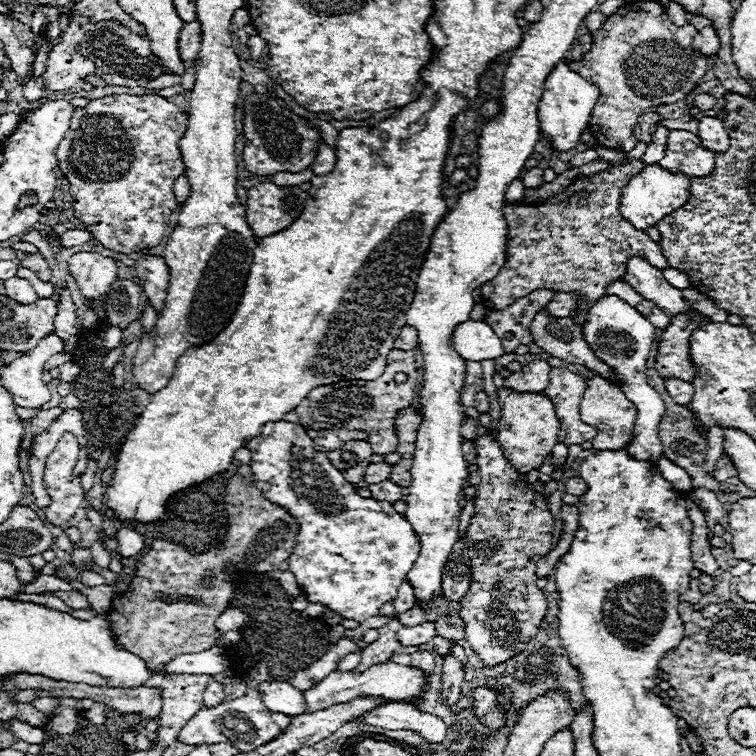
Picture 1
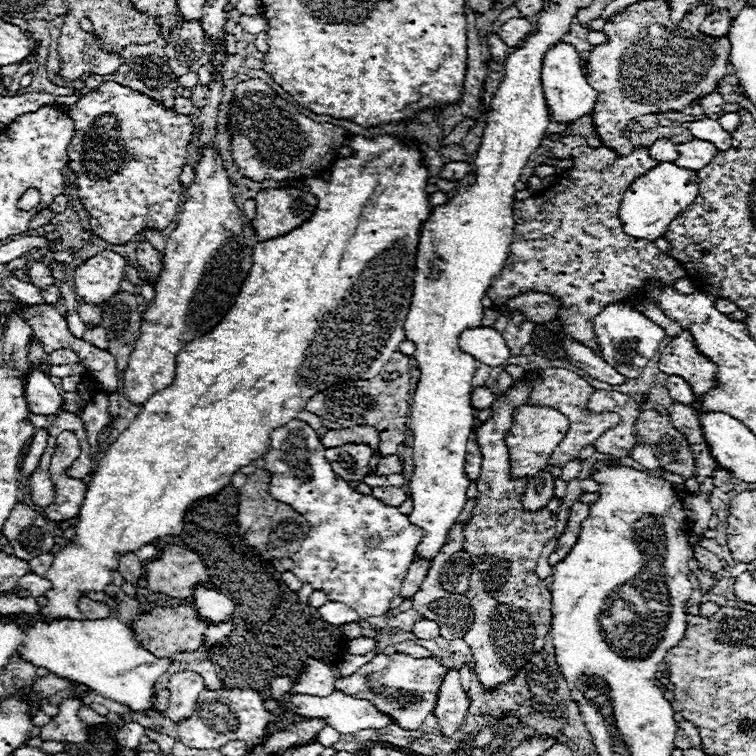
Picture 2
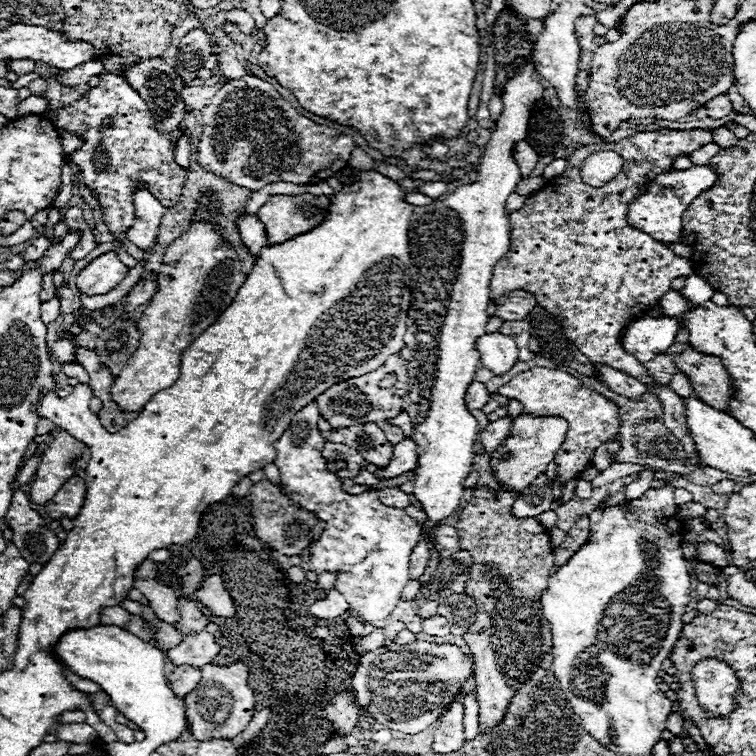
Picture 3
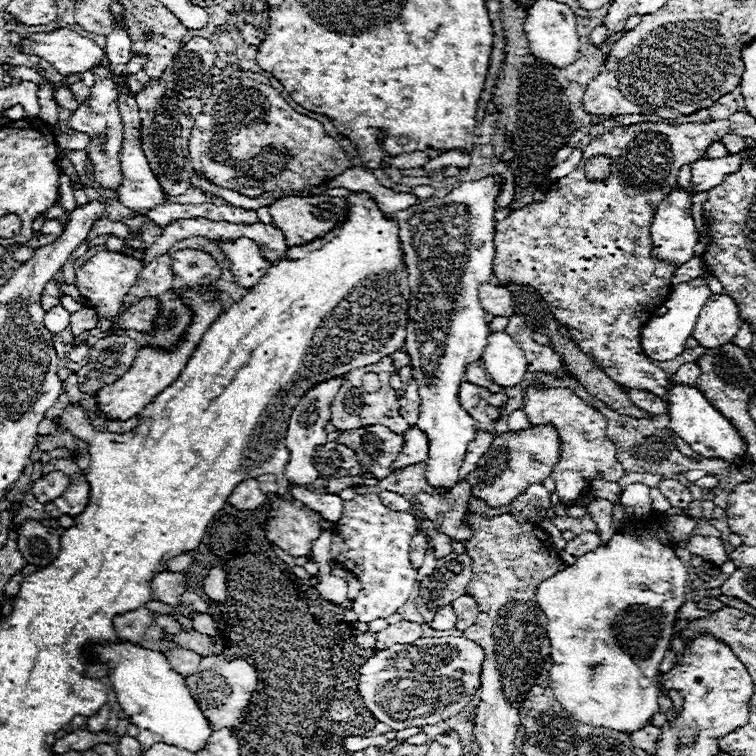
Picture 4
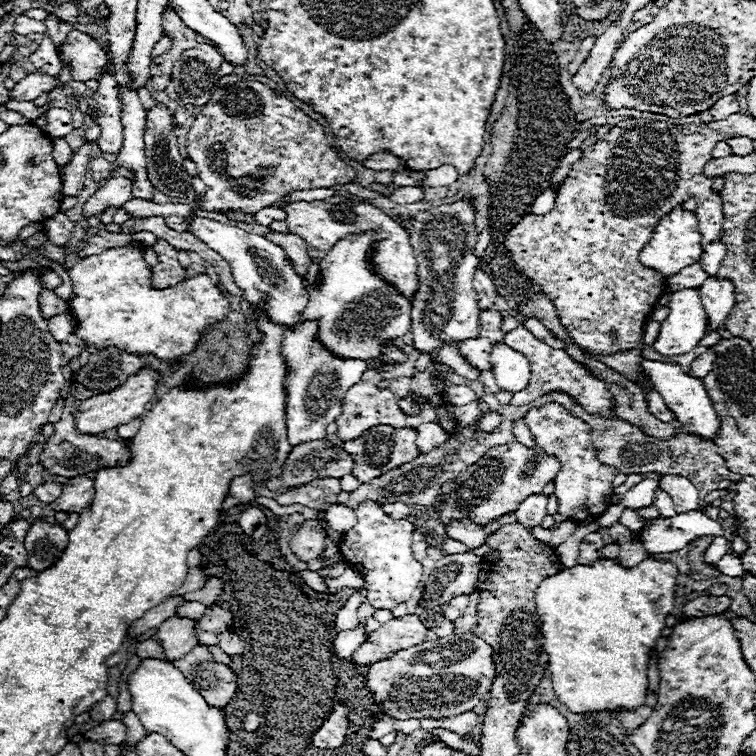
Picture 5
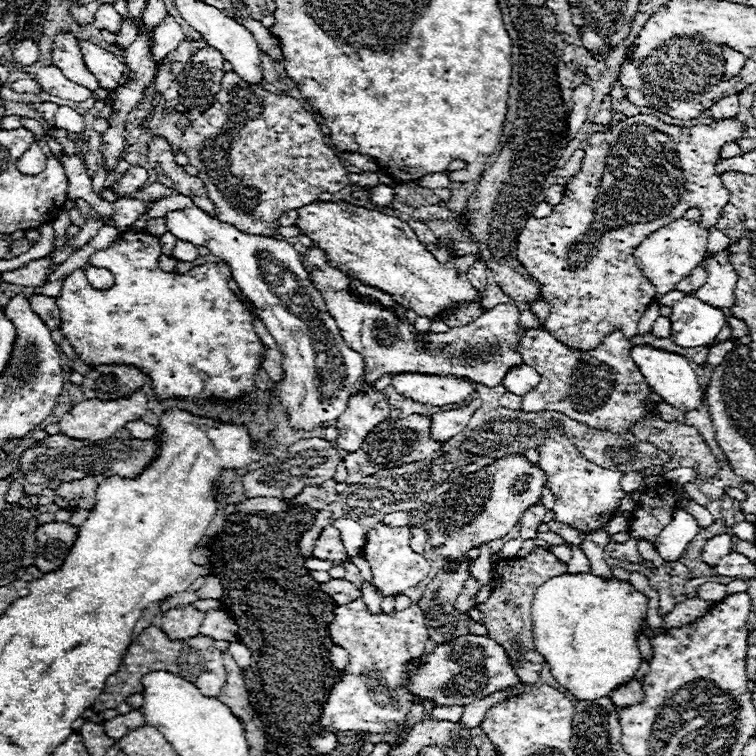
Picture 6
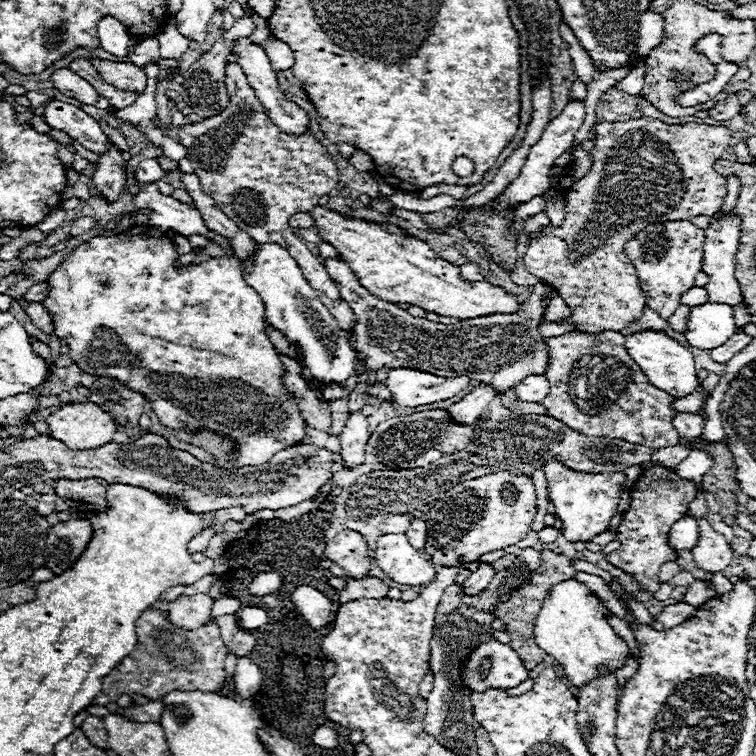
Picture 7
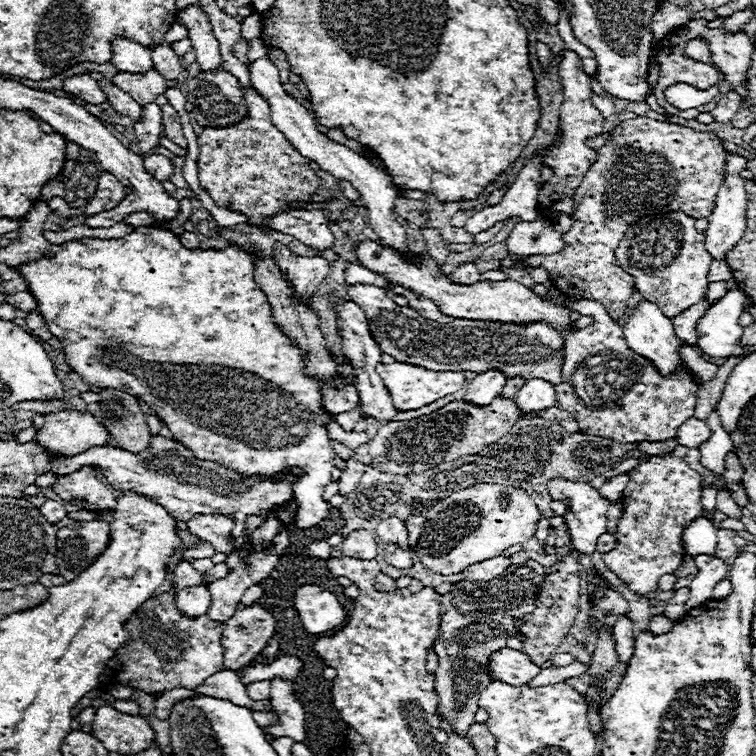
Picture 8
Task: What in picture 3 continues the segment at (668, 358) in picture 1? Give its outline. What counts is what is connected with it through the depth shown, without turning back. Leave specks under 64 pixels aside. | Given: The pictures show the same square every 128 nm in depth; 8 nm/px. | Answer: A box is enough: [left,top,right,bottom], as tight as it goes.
[674,348,730,414]

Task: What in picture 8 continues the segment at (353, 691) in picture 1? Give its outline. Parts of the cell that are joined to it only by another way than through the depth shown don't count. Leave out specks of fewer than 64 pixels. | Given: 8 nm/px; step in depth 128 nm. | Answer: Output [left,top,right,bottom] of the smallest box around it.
[490,648,540,686]

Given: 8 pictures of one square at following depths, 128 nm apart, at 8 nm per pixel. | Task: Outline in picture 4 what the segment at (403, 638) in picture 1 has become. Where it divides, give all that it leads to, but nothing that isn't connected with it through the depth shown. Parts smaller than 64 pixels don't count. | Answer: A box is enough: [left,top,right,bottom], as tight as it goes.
[430,606,456,630]

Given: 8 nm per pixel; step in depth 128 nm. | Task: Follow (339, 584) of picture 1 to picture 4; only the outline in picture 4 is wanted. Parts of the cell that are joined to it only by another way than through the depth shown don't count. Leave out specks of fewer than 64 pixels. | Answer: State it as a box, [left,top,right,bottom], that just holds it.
[286,376,418,622]

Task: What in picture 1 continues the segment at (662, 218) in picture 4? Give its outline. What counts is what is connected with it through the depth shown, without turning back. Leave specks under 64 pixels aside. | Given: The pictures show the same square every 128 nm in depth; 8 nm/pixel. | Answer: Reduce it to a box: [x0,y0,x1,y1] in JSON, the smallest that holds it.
[620,164,690,230]

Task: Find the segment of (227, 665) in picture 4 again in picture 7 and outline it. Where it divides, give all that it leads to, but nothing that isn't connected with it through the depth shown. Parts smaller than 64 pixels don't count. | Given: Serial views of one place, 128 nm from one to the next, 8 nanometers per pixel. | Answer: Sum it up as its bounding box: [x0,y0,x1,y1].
[92,608,226,706]

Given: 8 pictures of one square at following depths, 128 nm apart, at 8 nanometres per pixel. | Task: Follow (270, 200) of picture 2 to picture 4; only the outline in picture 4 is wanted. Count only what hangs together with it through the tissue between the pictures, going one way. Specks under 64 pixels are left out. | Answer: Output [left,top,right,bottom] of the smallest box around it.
[268,196,346,246]

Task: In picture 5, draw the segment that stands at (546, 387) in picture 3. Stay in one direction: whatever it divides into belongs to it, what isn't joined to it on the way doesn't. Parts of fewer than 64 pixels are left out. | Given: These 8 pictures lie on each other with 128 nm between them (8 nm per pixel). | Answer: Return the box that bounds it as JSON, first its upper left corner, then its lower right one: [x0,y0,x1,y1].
[526,402,618,524]

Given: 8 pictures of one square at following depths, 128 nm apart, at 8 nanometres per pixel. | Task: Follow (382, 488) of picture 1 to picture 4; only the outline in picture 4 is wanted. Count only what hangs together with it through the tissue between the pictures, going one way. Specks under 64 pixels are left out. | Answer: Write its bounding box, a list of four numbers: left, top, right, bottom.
[380,492,412,510]

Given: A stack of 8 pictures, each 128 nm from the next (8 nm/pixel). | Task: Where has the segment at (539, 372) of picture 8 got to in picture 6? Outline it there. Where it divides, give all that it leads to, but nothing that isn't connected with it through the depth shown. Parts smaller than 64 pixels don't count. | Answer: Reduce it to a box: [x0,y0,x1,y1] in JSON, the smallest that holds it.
[302,248,526,390]

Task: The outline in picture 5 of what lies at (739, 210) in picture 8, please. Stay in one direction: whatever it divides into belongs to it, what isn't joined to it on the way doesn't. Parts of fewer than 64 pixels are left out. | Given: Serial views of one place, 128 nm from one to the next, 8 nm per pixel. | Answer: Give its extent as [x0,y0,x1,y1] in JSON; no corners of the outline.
[700,276,734,332]

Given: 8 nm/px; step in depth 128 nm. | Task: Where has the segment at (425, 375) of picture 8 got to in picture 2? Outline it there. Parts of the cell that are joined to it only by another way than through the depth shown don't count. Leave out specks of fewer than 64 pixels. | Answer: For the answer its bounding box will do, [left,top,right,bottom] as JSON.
[472,386,496,410]

